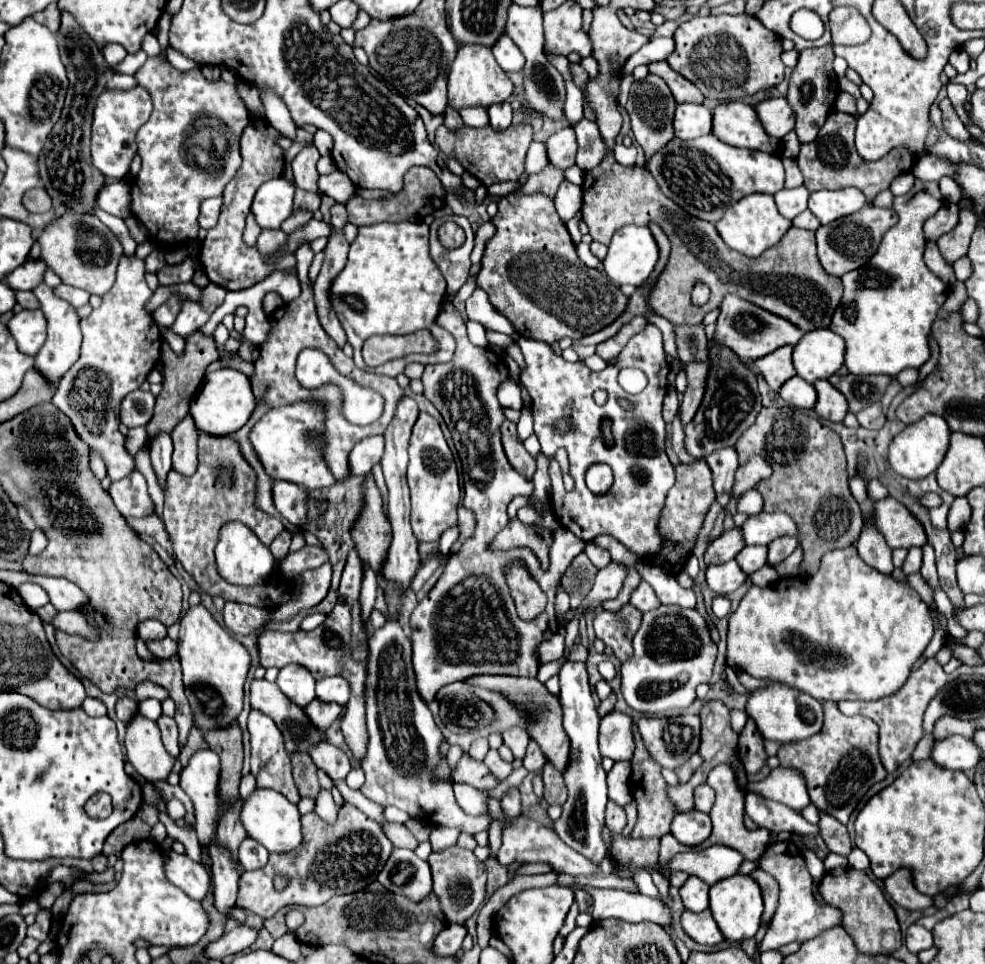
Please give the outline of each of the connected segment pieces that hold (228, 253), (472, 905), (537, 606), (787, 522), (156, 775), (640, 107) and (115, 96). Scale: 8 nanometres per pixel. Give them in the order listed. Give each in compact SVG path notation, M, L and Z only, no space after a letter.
M254 117L250 123L244 127L242 137L240 137L240 155L242 155L242 165L236 171L236 177L226 185L222 193L222 211L218 225L212 227L206 233L206 239L202 241L200 247L200 263L204 267L204 273L208 279L228 291L238 291L252 287L260 279L272 273L272 269L264 263L262 255L256 251L256 247L246 247L242 241L242 231L244 231L244 221L246 215L250 213L252 197L258 191L258 187L274 177L280 177L284 169L284 149L278 147L278 139L284 137L280 131L276 131L266 119Z
M456 845L440 853L432 853L428 857L428 863L432 869L432 877L434 877L434 893L440 901L440 909L444 917L450 923L466 923L484 901L484 885L486 885L484 863L478 861L472 851L460 849Z
M516 561L505 569L505 577L510 595L516 603L518 617L522 621L532 621L538 617L546 607L546 595L530 577L527 568Z
M758 513L744 521L740 527L746 545L768 545L778 535L794 535L798 533L796 525L790 517L782 513Z
M140 713L126 729L126 757L136 773L150 783L166 781L174 767L174 757L166 753L156 723Z
M648 75L646 79L632 83L630 97L628 97L624 109L630 115L634 139L644 147L646 155L652 155L652 151L656 151L658 147L666 145L674 137L674 129L672 129L674 107L676 107L676 101L670 95L670 89L668 89L668 85L666 85L666 81L662 77Z
M134 87L130 91L104 91L98 97L92 123L92 163L102 175L112 179L122 179L130 171L130 161L136 155L136 131L148 121L152 111L150 95L144 87Z

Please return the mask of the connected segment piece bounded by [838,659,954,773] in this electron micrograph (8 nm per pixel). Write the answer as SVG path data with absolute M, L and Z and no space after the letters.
M928 659L920 669L916 669L908 677L904 687L900 691L892 693L890 697L882 697L876 701L840 701L838 709L844 715L858 713L858 715L866 715L878 723L878 727L880 727L880 759L882 759L884 769L888 773L892 773L898 769L898 765L902 765L904 761L910 759L916 743L922 739L922 715L924 715L928 703L936 697L936 693L950 681L950 677L954 677L954 675L946 675L934 659Z

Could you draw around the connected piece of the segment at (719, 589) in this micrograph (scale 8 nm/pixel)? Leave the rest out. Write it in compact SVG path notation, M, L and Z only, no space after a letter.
M736 561L724 565L710 565L706 569L706 585L718 595L728 595L736 591L744 583L744 579L746 575Z

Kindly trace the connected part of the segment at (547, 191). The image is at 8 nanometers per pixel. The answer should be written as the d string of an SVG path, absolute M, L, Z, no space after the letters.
M546 167L542 169L538 175L530 175L526 179L526 183L522 183L514 193L516 195L532 195L532 193L542 193L550 199L554 199L558 185L562 183L564 173L562 171L554 171L554 167Z

